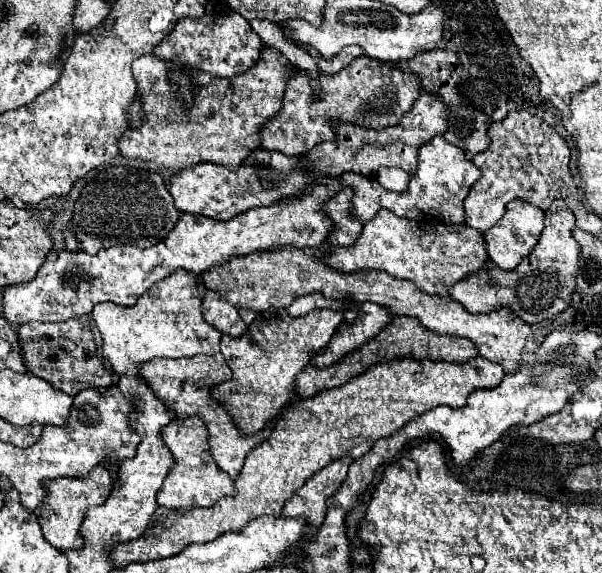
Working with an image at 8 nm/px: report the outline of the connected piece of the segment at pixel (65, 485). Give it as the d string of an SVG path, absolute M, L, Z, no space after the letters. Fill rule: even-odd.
M97 465L89 473L89 477L83 477L83 479L57 479L53 483L45 483L45 487L49 487L49 499L45 499L45 503L41 503L41 507L39 507L39 525L43 529L45 539L55 549L61 549L61 551L81 547L83 539L79 535L79 529L81 529L83 513L89 507L97 507L97 505L105 503L105 499L109 497L115 481L117 481L117 467L105 469L103 465Z

